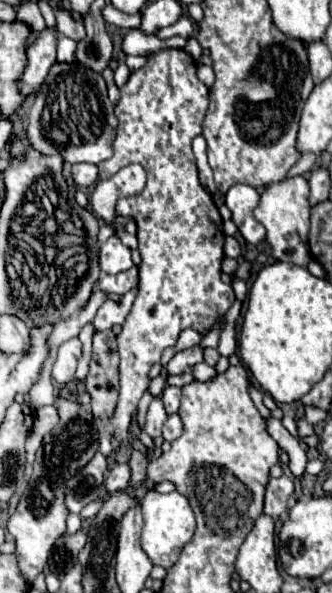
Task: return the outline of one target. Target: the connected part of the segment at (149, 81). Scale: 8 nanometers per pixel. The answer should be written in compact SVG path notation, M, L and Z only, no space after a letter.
M165 48L161 52L149 54L147 64L135 72L131 72L129 80L121 88L121 100L115 106L115 114L119 118L117 138L113 142L113 156L99 164L99 178L113 176L119 168L127 164L141 164L147 170L147 192L141 192L131 198L121 198L117 202L117 212L121 216L131 216L137 222L137 238L139 238L139 294L133 302L133 308L123 324L121 334L117 336L119 354L121 354L121 390L119 404L113 424L113 436L119 442L129 438L129 424L137 410L139 398L149 386L149 368L161 360L161 352L169 346L175 346L177 336L185 328L197 330L205 336L211 324L229 310L235 302L235 294L231 284L221 282L221 260L223 260L223 220L213 204L211 194L199 184L195 156L191 150L191 142L201 134L201 122L205 118L205 110L209 104L209 90L197 78L195 60L179 48Z

